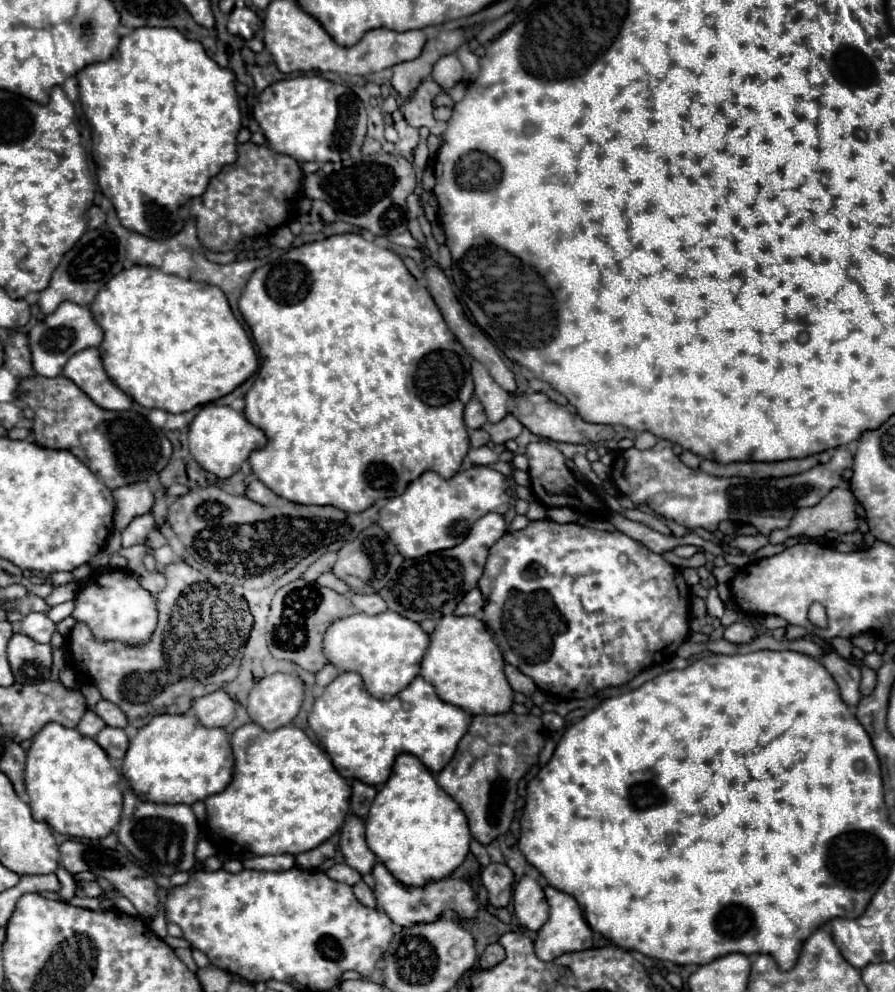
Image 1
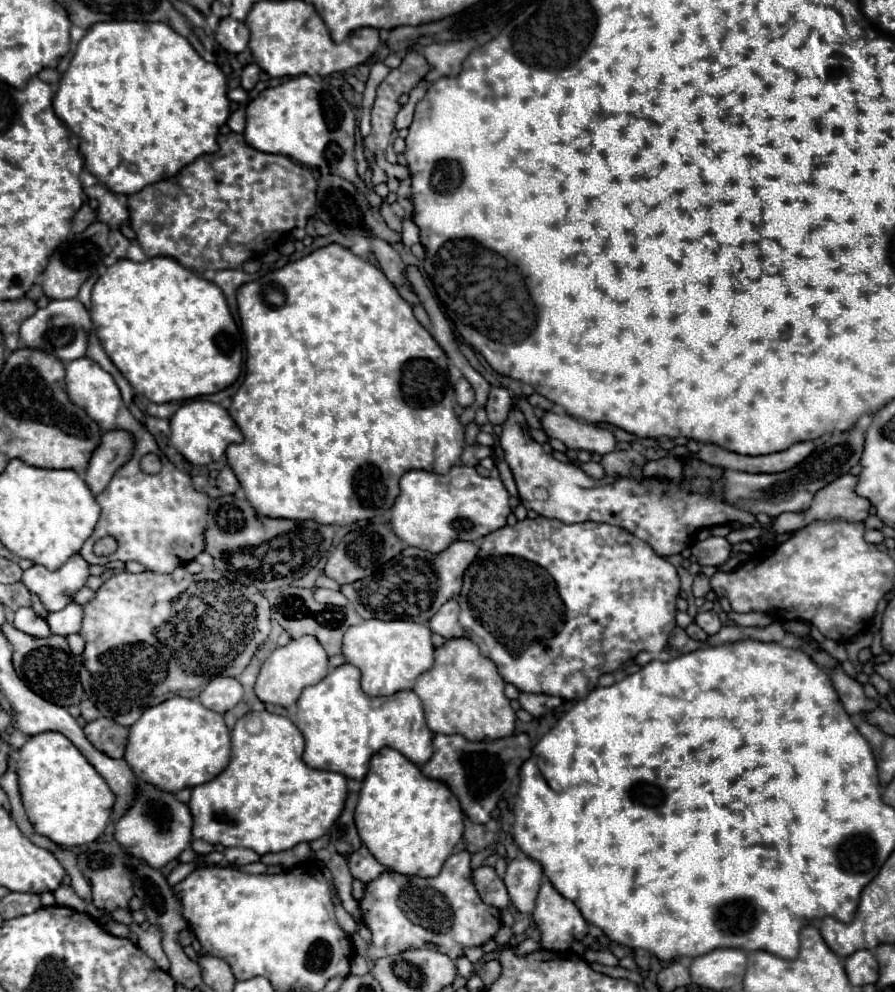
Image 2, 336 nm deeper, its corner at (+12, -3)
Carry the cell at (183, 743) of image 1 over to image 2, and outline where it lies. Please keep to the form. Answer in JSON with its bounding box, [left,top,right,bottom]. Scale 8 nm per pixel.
[125,697,231,793]

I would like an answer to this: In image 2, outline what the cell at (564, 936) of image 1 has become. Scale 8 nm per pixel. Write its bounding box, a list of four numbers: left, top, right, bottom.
[531,881,587,951]

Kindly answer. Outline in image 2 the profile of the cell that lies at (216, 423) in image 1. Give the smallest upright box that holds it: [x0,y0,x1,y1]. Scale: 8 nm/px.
[171,399,243,465]

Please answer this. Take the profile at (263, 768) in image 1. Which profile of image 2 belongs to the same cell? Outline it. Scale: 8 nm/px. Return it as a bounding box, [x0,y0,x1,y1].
[189,711,347,855]

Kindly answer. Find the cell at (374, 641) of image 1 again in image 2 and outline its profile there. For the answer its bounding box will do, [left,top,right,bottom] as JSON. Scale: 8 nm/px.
[343,619,435,697]

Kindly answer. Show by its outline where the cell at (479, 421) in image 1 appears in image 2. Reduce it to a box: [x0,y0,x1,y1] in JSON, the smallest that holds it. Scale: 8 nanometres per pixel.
[455,377,475,407]

